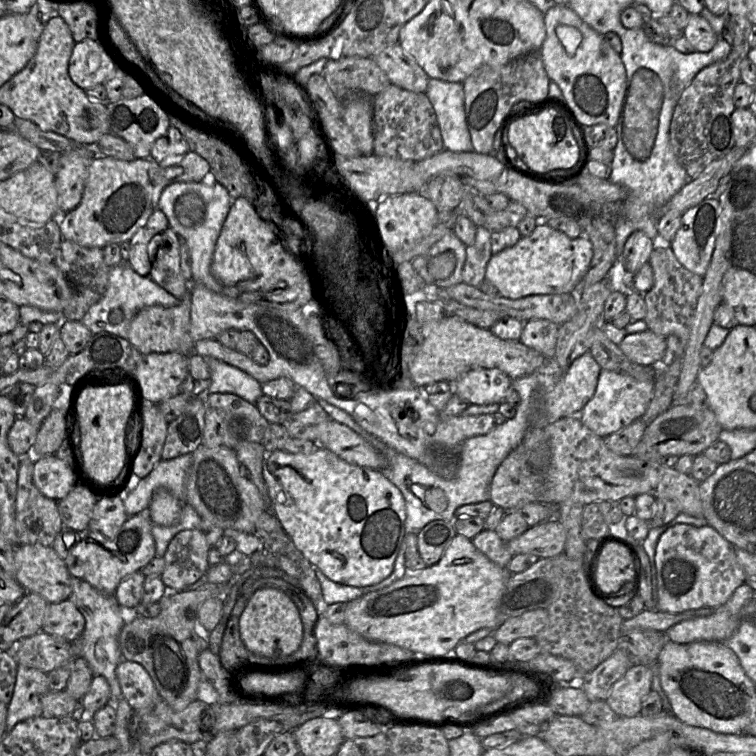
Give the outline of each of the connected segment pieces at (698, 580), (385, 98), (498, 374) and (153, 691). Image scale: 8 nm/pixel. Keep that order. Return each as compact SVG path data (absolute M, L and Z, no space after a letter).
M676 524L659 538L655 552L657 601L655 610L680 613L701 608L716 609L745 582L735 548L713 527Z
M391 84L373 96L373 153L406 161L424 160L444 149L433 106L425 93Z
M478 368L465 373L453 383L454 392L471 404L501 403L513 380L503 371Z
M122 659L117 666L116 675L122 696L132 709L154 706L163 700L142 665Z

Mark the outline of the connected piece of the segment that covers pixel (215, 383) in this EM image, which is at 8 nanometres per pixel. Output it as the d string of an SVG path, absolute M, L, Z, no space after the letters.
M205 358L211 373L207 393L231 393L255 404L263 395L261 384L248 373L215 358Z

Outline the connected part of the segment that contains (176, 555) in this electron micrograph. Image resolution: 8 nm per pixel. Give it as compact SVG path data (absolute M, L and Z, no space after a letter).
M200 529L183 530L174 536L163 556L165 568L160 576L168 593L183 591L206 574L210 549L206 536Z

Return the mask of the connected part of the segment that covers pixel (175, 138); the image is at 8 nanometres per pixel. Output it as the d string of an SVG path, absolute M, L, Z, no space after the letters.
M170 125L167 132L154 142L149 157L161 167L167 167L178 162L188 151L185 138L176 127Z

